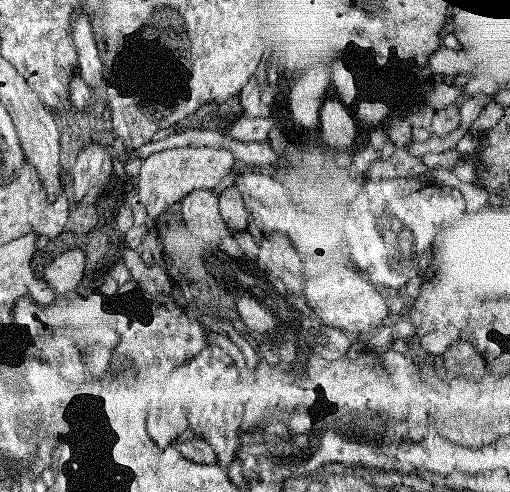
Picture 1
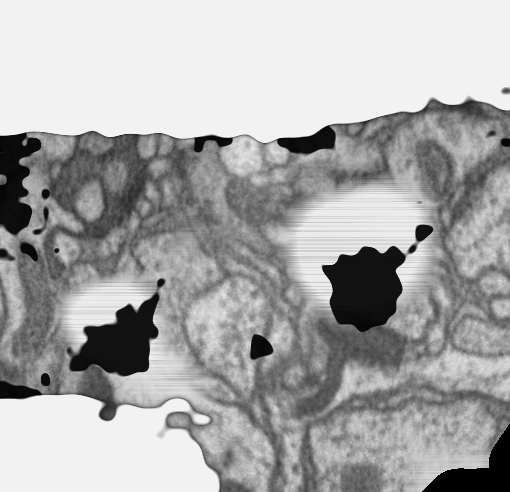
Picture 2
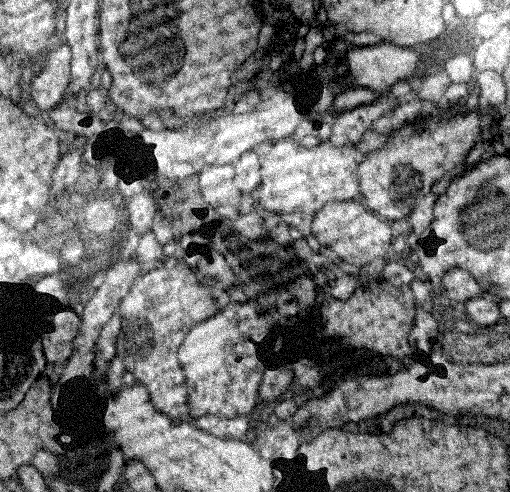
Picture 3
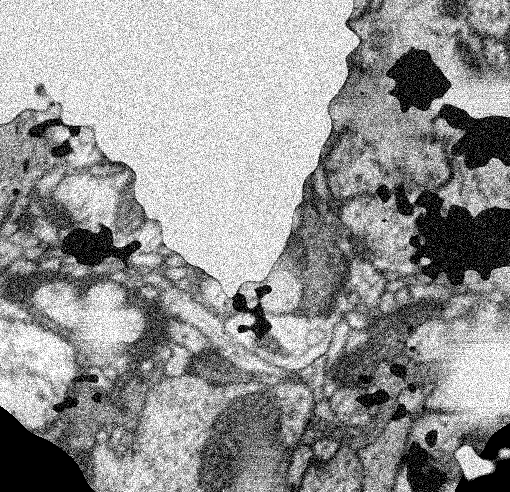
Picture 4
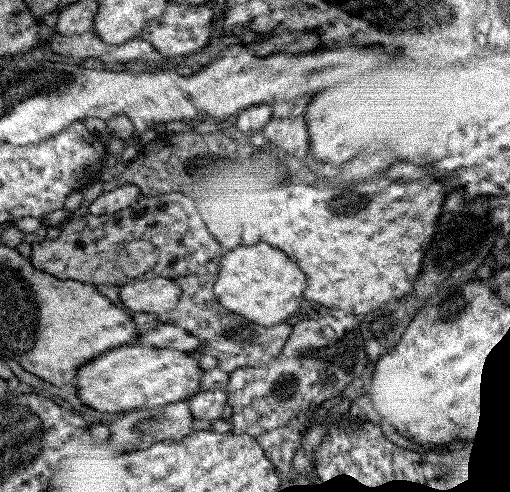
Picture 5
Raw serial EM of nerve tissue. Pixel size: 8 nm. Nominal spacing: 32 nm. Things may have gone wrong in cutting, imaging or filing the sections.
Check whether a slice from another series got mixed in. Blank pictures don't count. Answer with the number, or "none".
5

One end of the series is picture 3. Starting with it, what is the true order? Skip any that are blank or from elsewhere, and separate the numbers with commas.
3, 2, 1, 4

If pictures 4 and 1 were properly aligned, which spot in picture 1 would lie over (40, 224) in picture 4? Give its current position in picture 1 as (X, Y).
(444, 164)

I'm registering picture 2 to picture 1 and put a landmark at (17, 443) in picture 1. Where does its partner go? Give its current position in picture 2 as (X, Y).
(13, 357)

